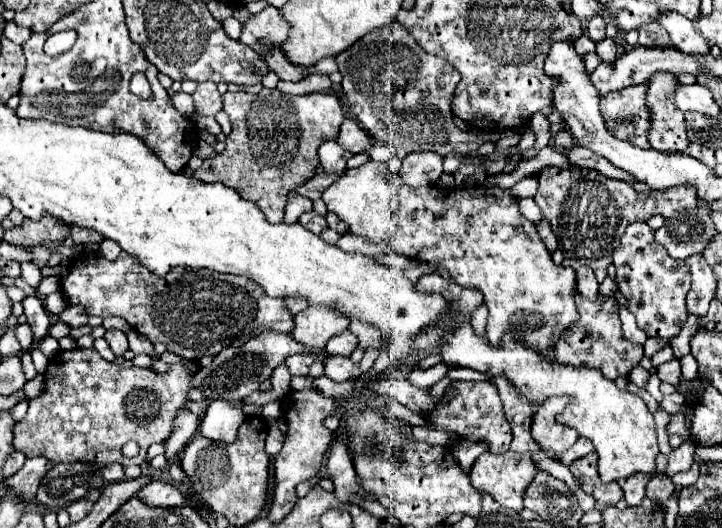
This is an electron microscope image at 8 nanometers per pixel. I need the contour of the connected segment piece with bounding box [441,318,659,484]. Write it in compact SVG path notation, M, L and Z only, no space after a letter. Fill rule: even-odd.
M465 318L459 324L457 332L443 340L441 356L449 364L469 366L491 376L503 372L513 382L517 392L531 404L543 404L543 400L547 400L549 396L569 394L571 400L567 408L557 416L557 420L565 426L575 428L579 436L585 436L593 442L595 452L599 454L597 470L605 484L617 482L621 478L631 478L635 474L651 474L655 470L659 444L653 414L639 396L629 394L627 390L619 390L613 380L603 378L599 370L555 364L553 360L527 350L523 344L513 344L509 334L499 348L491 346L485 338L473 334L471 322Z

